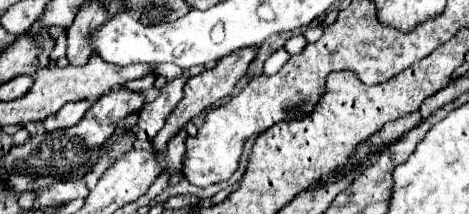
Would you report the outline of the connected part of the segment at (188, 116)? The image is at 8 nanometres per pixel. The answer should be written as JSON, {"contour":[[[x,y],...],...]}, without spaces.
{"contour":[[[245,47],[245,49],[237,49],[237,51],[233,51],[231,55],[227,55],[225,59],[221,59],[219,63],[217,63],[217,67],[215,69],[209,69],[209,71],[203,71],[203,73],[199,73],[197,77],[189,77],[189,81],[185,83],[185,89],[183,89],[183,99],[177,103],[177,107],[173,109],[173,113],[167,117],[167,121],[165,121],[165,127],[153,137],[153,141],[151,141],[151,147],[153,147],[153,151],[157,151],[157,155],[159,153],[163,153],[165,149],[167,149],[167,143],[169,143],[169,139],[171,137],[175,137],[183,127],[185,127],[185,123],[189,123],[193,117],[197,117],[201,111],[205,111],[205,109],[209,109],[211,105],[215,105],[217,101],[221,101],[223,97],[227,97],[227,95],[231,95],[231,91],[233,91],[233,87],[235,87],[235,83],[247,73],[247,67],[249,67],[249,63],[253,61],[253,57],[255,57],[255,53],[257,53],[257,49],[255,47]]]}

